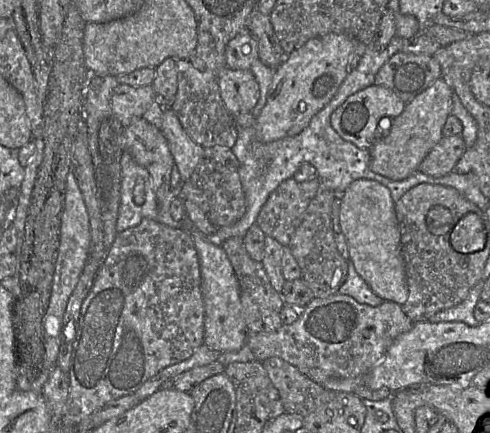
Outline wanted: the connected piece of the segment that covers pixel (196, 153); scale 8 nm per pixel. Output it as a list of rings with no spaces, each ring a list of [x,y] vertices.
[[[164,106],[163,109],[161,131],[168,141],[174,164],[177,165],[181,180],[184,182],[204,159],[204,148],[188,136],[169,106]]]

